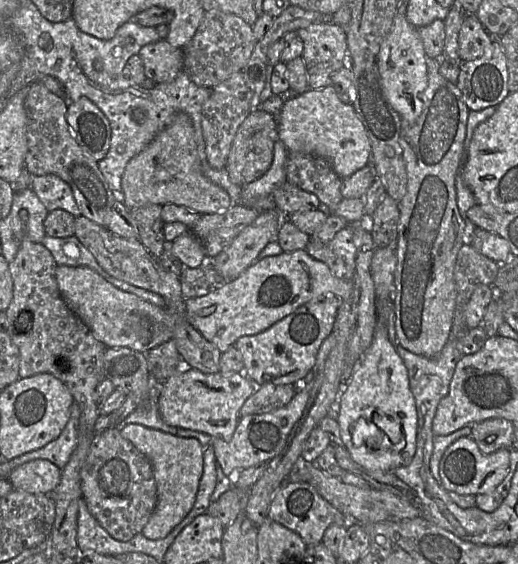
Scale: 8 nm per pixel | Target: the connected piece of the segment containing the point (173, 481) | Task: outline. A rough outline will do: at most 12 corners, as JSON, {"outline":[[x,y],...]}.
{"outline":[[137,423],[121,435],[149,459],[157,503],[142,532],[164,538],[195,503],[204,447]]}

